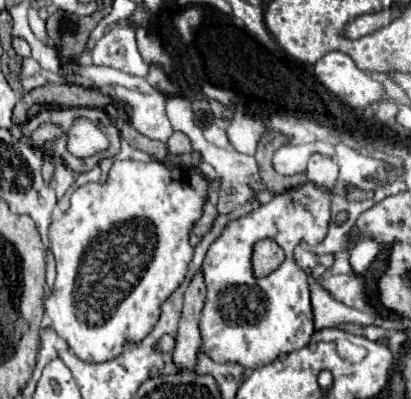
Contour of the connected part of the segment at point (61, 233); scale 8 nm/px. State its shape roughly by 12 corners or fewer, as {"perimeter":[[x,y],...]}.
{"perimeter":[[116,160],[48,228],[52,328],[122,354],[182,284],[208,180]]}

